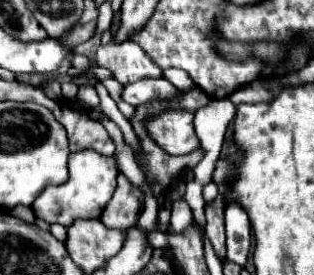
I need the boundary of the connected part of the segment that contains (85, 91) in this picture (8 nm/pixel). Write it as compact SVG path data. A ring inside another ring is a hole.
M89 84L79 87L76 98L79 102L92 108L97 107L100 103L100 98L95 87Z

